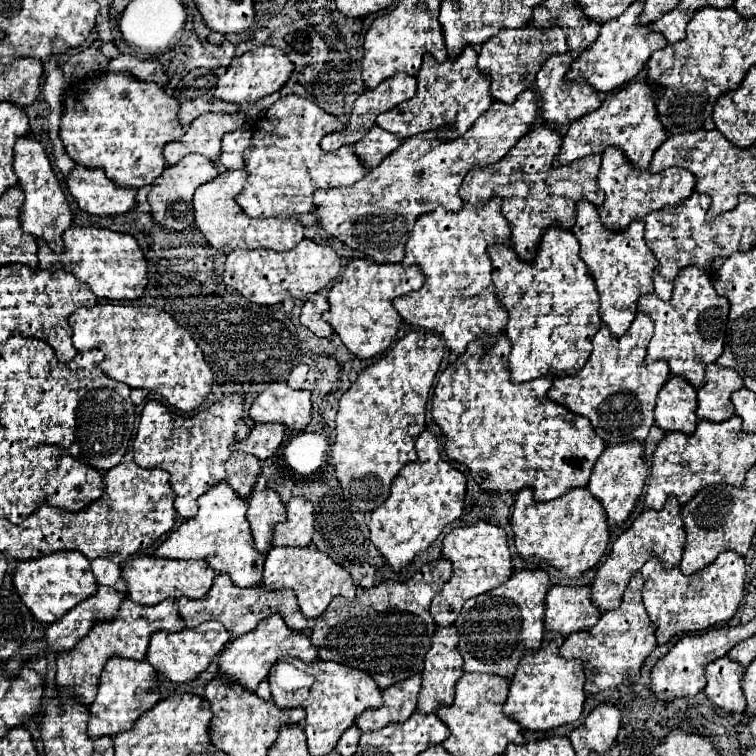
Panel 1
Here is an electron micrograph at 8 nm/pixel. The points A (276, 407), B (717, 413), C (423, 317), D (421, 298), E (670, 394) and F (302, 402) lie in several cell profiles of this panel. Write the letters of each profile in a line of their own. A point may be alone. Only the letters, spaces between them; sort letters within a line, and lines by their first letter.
A F
B
C D
E

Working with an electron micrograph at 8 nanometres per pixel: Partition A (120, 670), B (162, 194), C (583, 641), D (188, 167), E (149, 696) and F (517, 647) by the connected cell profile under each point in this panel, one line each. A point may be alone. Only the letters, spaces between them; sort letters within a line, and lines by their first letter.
A E
B D
C
F

